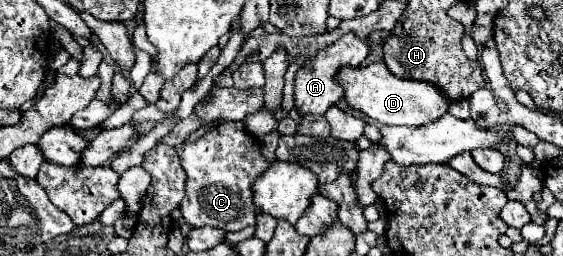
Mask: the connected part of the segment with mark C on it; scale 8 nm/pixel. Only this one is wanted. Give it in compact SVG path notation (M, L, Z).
M222 122L194 144L176 148L180 164L186 172L186 196L180 202L180 212L190 226L212 226L224 232L238 232L256 224L250 184L266 172L270 162L264 158L260 144L246 132L242 122Z

